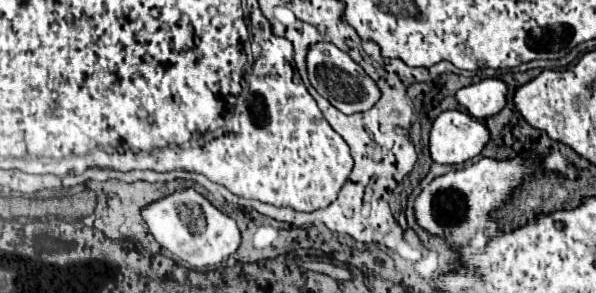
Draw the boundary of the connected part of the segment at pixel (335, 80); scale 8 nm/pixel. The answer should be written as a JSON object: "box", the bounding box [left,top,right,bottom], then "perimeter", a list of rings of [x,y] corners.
{"box":[306,41,380,115],"perimeter":[[[320,41],[320,43],[314,43],[314,45],[308,47],[308,53],[306,53],[306,71],[308,71],[312,87],[322,97],[326,97],[336,109],[340,109],[346,115],[368,111],[378,101],[378,97],[380,97],[380,89],[364,73],[364,69],[358,63],[354,63],[346,51],[338,49],[332,43]]]}

